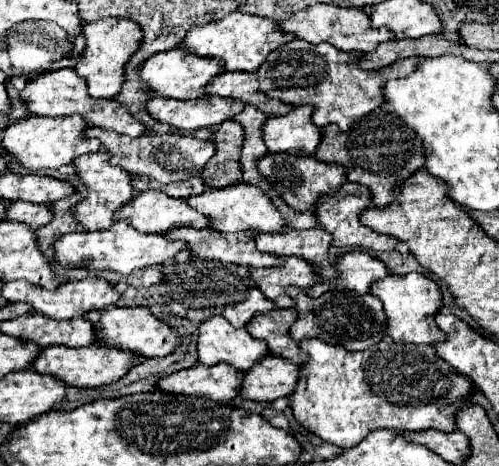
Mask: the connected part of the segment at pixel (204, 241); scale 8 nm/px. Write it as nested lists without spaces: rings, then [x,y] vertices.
[[[173,229],[173,239],[189,243],[189,251],[201,259],[217,259],[247,267],[279,267],[283,257],[261,253],[255,247],[255,237],[247,231],[219,233],[215,229]]]

